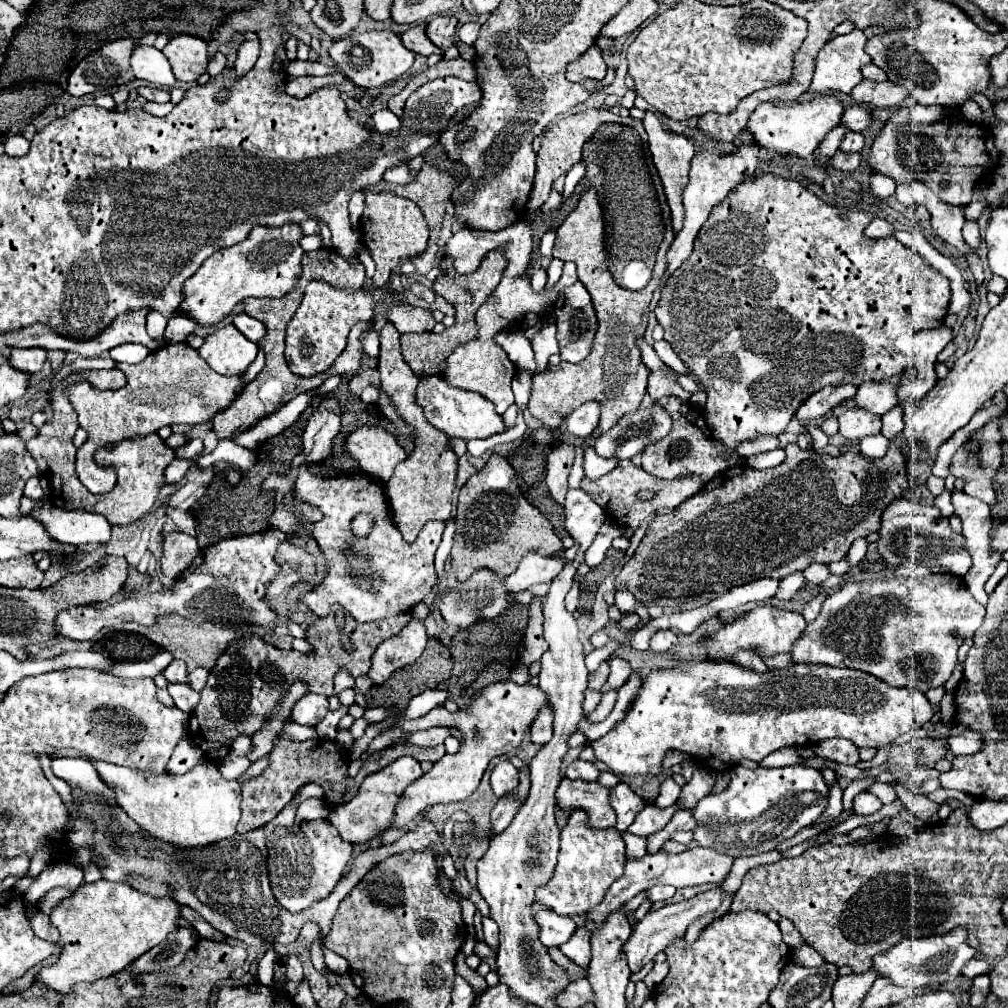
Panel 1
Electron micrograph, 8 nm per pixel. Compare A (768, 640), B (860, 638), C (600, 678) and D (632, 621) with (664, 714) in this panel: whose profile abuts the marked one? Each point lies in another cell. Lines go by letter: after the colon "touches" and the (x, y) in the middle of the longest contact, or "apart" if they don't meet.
A: touches (718, 660)
B: touches (861, 671)
C: apart
D: apart

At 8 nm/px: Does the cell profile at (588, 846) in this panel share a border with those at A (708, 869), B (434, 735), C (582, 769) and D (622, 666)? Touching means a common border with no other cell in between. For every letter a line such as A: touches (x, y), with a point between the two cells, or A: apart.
A: touches (609, 887)
B: apart
C: apart
D: apart

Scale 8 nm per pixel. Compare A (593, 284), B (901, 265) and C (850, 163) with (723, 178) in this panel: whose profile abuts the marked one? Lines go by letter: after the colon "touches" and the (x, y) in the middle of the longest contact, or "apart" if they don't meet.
A: touches (665, 263)
B: touches (706, 220)
C: apart

